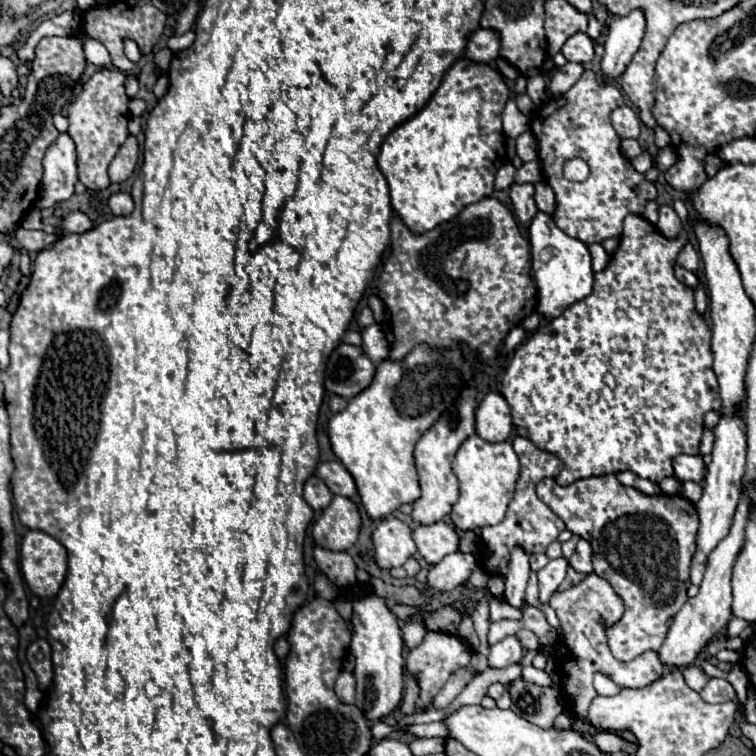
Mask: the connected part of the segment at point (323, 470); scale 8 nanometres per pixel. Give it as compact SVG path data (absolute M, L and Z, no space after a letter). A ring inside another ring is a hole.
M339 461L319 463L315 469L315 475L325 481L325 485L329 487L329 491L333 495L343 495L343 497L355 497L357 495L353 477L347 473L347 469Z

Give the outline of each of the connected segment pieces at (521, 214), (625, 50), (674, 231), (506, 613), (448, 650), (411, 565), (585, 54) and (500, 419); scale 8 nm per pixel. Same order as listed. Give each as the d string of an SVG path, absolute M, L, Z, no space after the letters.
M513 183L511 185L511 201L515 207L515 215L523 225L529 225L533 215L537 213L537 205L533 199L533 185L531 183Z
M633 9L629 15L613 19L613 23L607 29L605 55L601 61L603 73L607 73L609 77L619 77L625 71L631 57L641 45L645 25L647 21L643 9Z
M661 205L661 207L659 207L657 229L659 229L667 239L677 239L677 237L679 237L683 225L681 225L681 219L679 219L679 215L675 213L673 207L667 207L667 205Z
M491 599L489 603L489 621L495 623L495 621L501 621L501 619L521 619L523 613L515 607L511 607L509 603L505 603L503 599Z
M429 631L427 637L425 637L425 641L417 649L413 649L413 651L407 653L407 665L405 665L405 669L417 681L417 685L421 689L419 699L415 703L415 713L421 713L421 711L433 707L435 695L449 681L449 677L455 671L471 665L471 655L473 655L471 647L465 645L461 637L449 635L449 633L441 633L441 631L433 631L433 633Z
M409 559L403 567L391 569L391 575L393 575L393 577L405 577L405 575L407 575L407 577L413 577L417 571L419 571L419 563L417 563L415 559Z
M575 33L573 37L569 37L561 49L561 53L565 55L567 61L575 61L575 63L589 63L595 57L593 51L595 43L587 33Z
M489 393L479 409L477 409L477 421L475 421L477 435L489 443L507 441L513 433L511 423L511 407L507 405L505 397L501 393Z

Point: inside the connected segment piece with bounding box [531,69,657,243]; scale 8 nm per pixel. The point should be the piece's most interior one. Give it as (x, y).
(577, 125)

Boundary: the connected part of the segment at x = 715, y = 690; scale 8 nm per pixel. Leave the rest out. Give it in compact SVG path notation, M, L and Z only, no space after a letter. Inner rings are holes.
M711 677L709 683L705 685L705 689L699 693L703 701L707 703L725 703L725 701L737 701L735 689L729 681L725 679L715 679Z

